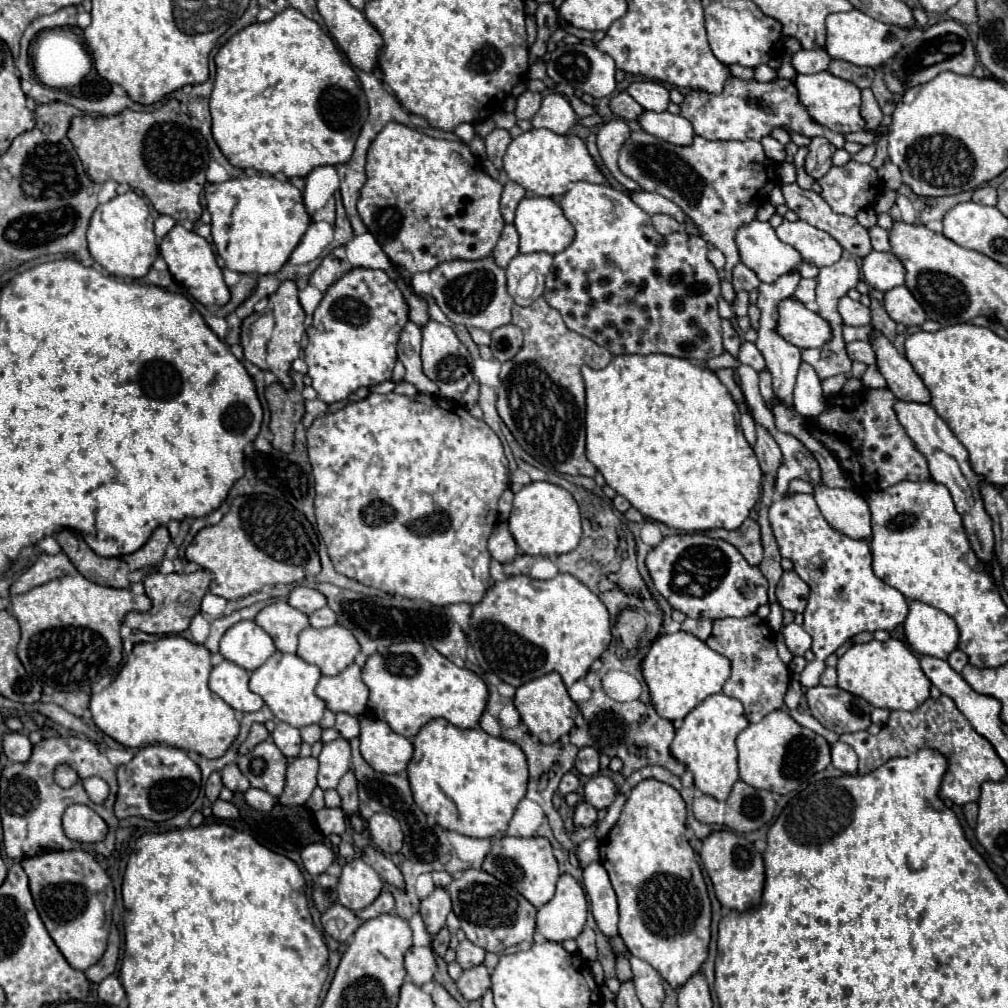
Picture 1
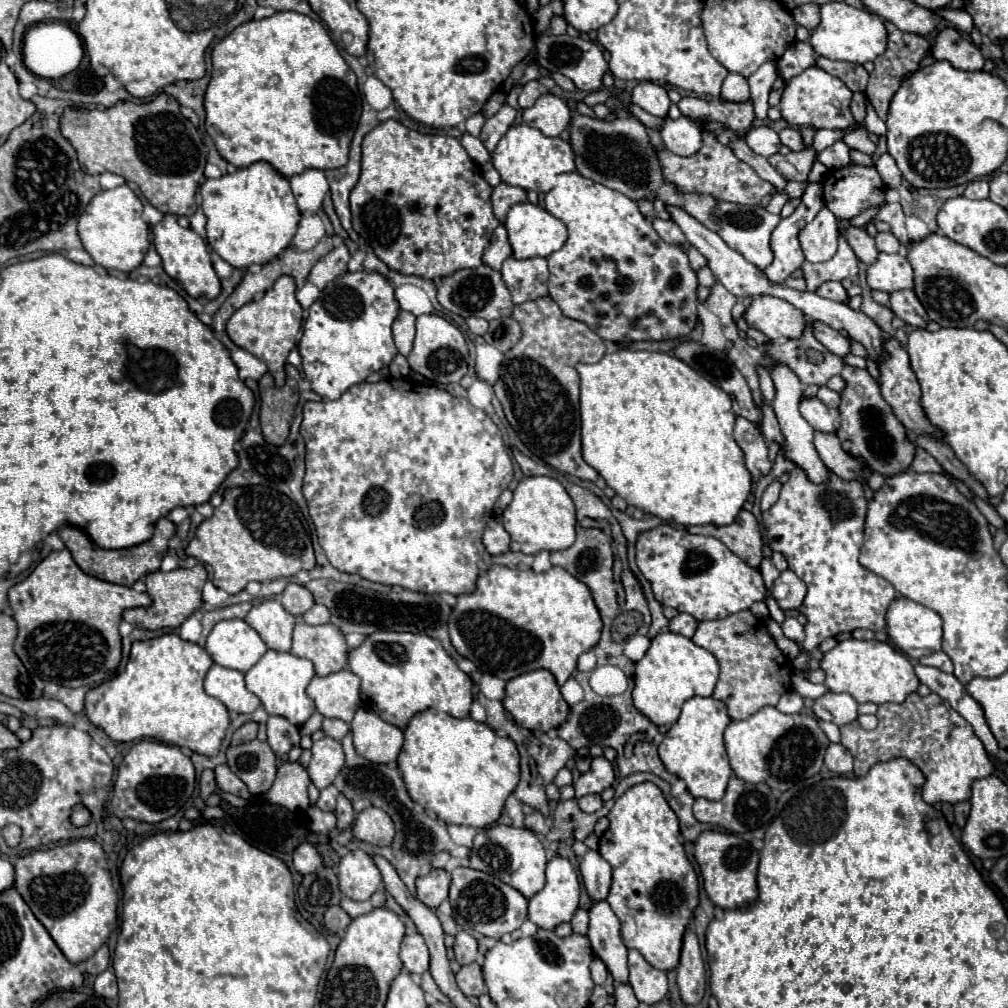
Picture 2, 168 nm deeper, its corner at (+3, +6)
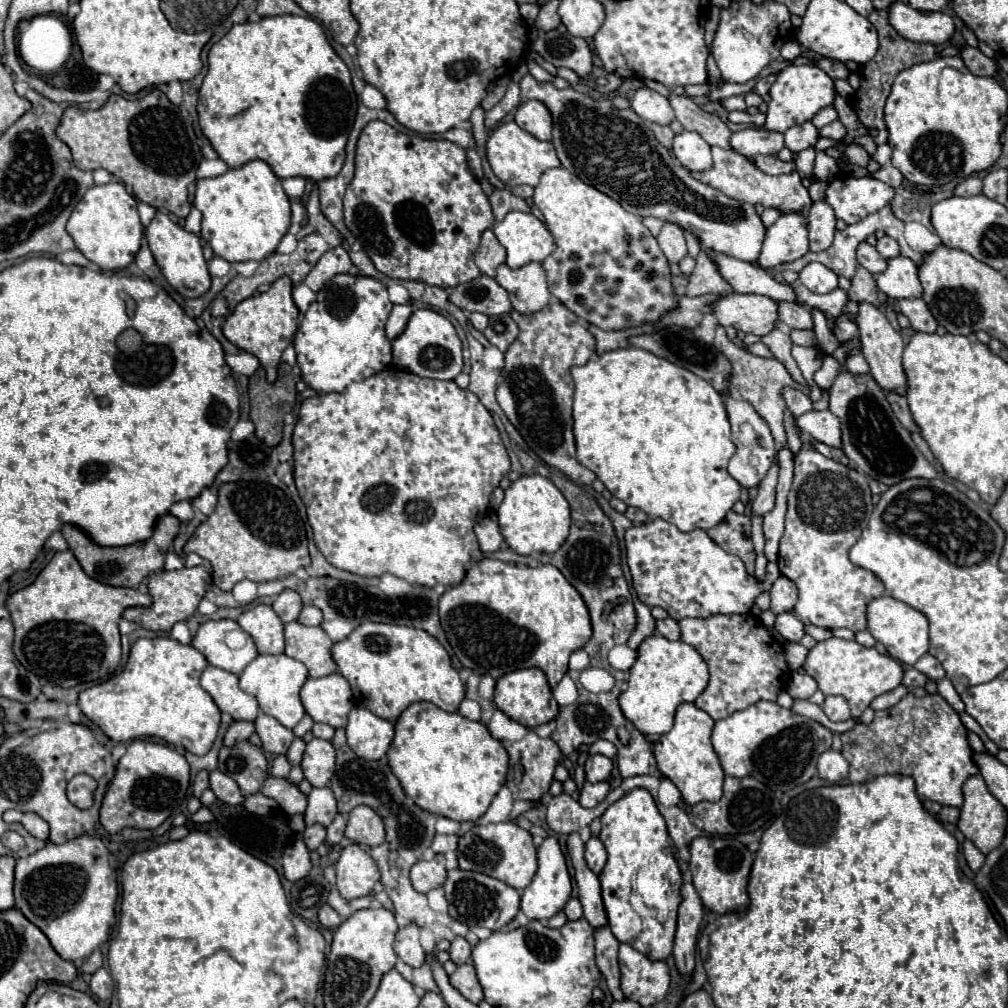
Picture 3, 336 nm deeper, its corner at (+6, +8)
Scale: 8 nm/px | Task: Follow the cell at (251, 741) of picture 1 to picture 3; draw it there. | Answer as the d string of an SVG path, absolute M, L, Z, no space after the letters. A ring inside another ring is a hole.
M233 722L225 734L225 746L233 746L239 740L249 740L253 732L255 732L253 722Z

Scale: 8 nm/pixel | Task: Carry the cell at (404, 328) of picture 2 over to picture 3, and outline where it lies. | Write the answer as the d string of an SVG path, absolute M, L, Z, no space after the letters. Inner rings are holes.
M393 306L389 318L387 318L387 338L393 340L397 336L403 334L407 322L409 322L409 316L411 316L413 308L411 306Z

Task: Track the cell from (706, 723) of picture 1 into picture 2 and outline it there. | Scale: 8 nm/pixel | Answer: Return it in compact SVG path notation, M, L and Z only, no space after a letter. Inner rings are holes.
M694 696L684 702L678 722L664 734L664 740L658 746L658 756L664 762L666 770L678 776L680 780L684 780L688 792L694 798L722 800L726 792L726 784L728 778L732 776L732 768L726 756L722 734L728 724L730 724L730 716L724 704L720 704L720 700L714 700L712 696L708 698Z

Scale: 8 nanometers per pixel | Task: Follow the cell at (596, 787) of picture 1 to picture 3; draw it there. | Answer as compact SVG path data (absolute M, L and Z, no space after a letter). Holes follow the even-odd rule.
M591 754L585 762L585 780L587 782L603 782L609 778L613 770L613 762L603 754Z

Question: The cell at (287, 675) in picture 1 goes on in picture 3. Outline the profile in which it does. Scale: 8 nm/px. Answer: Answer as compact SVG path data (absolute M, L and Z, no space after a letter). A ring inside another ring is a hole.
M259 654L239 676L241 682L241 690L245 690L247 694L253 694L259 702L259 708L277 718L283 726L287 728L295 728L301 718L305 716L305 708L299 700L299 690L307 680L307 668L303 662L289 658L287 654L277 654L277 656L269 656L269 654Z

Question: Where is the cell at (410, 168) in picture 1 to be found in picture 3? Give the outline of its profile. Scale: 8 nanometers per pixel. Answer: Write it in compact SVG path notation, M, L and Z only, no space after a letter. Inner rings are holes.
M381 120L369 122L357 142L355 178L347 186L343 206L347 228L361 242L375 268L389 278L421 280L431 286L451 288L481 274L473 256L481 234L487 228L493 228L495 220L479 180L467 166L465 148L449 140L425 140L397 132Z

